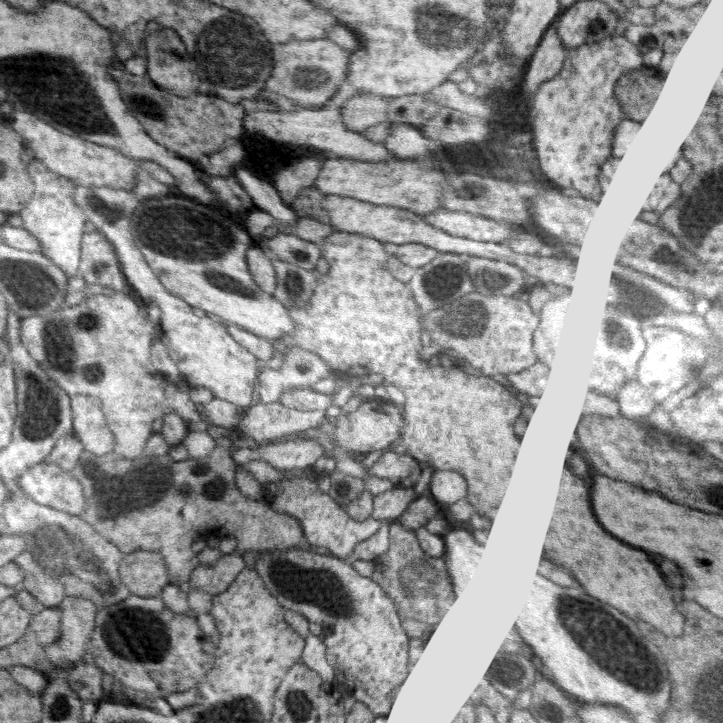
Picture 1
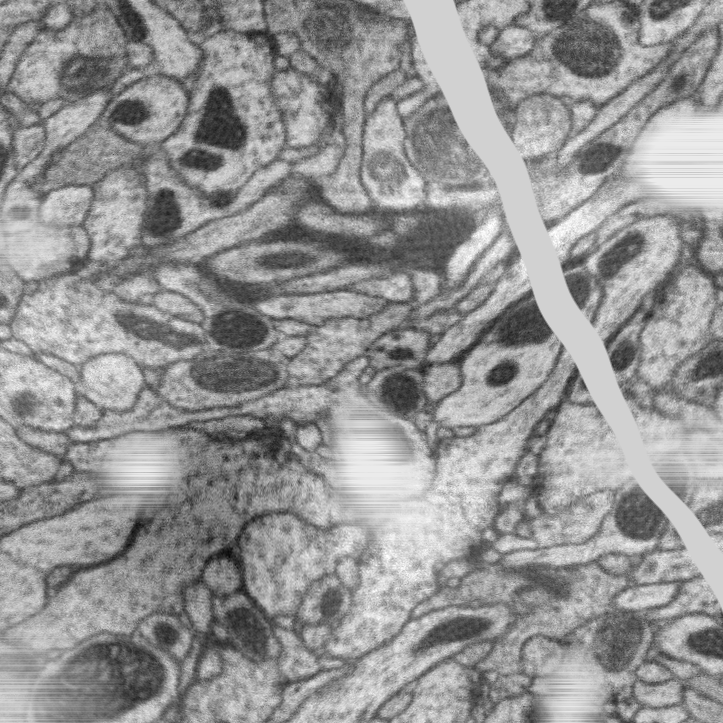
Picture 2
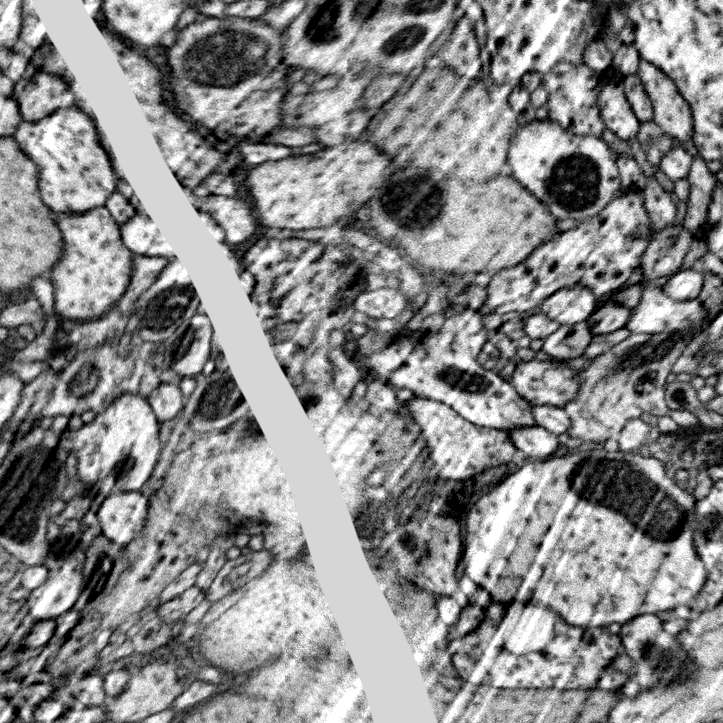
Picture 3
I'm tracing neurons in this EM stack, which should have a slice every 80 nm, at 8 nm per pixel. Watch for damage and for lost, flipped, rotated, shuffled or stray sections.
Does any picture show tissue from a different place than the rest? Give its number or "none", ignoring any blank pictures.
3

